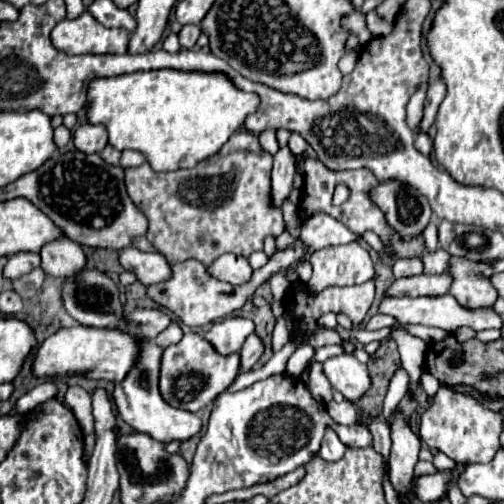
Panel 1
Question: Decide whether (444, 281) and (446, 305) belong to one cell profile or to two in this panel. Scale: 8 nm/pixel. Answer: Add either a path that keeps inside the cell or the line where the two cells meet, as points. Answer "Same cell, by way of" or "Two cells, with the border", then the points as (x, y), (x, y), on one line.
Two cells, with the border (389, 296), (397, 298), (405, 296), (416, 298), (421, 296), (442, 296), (449, 294)

